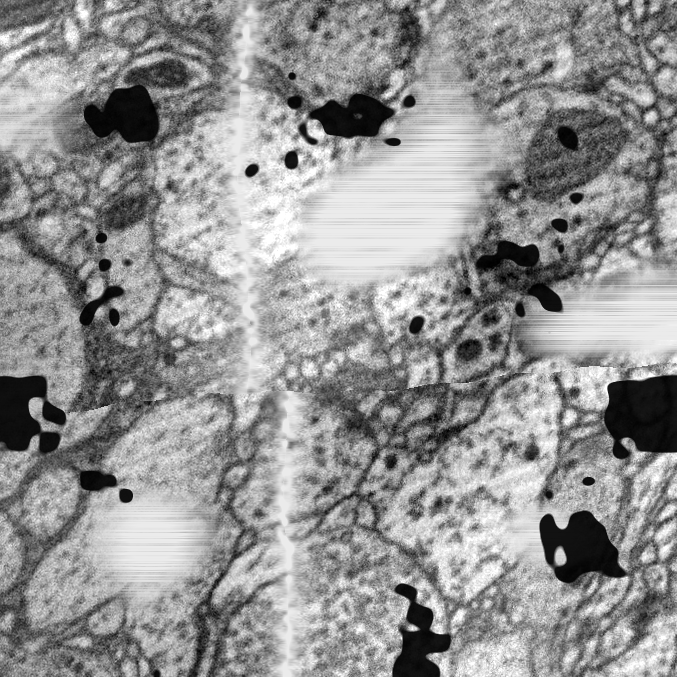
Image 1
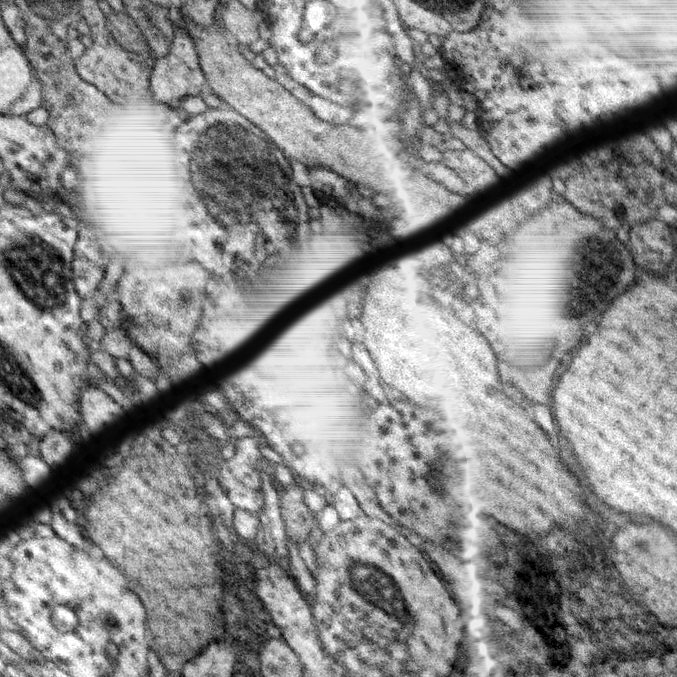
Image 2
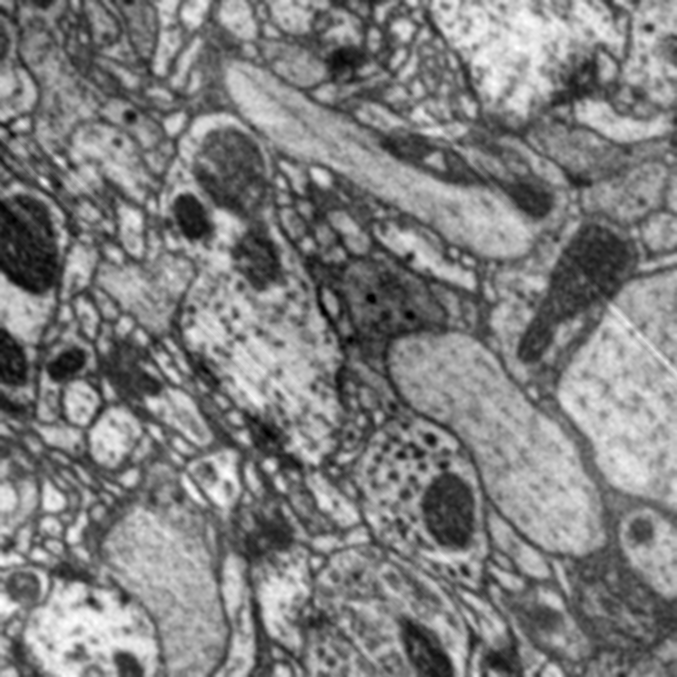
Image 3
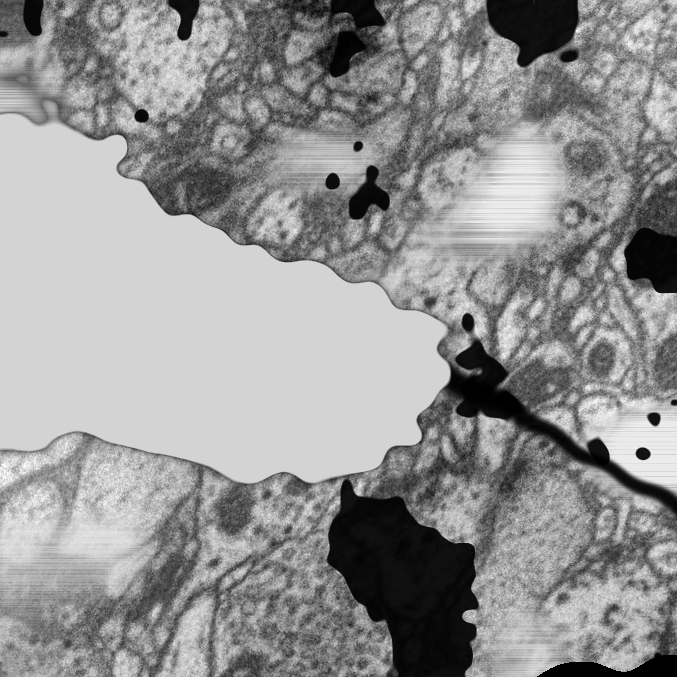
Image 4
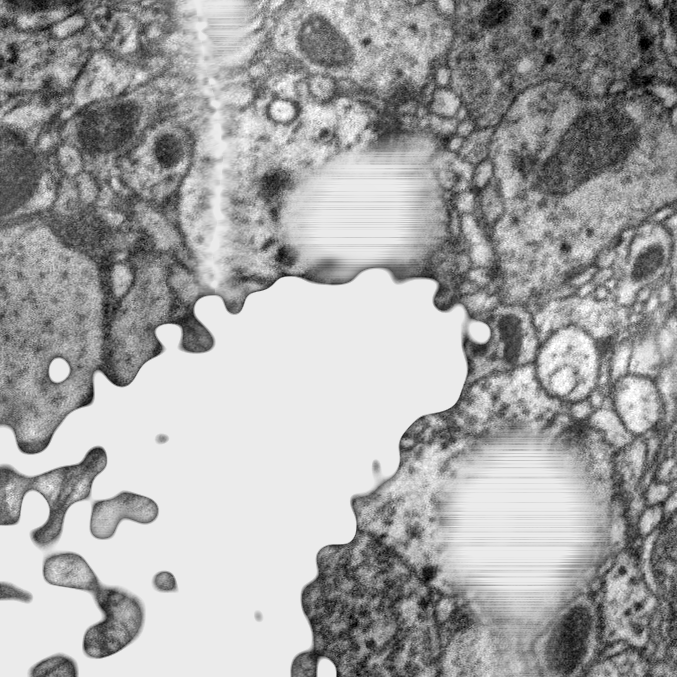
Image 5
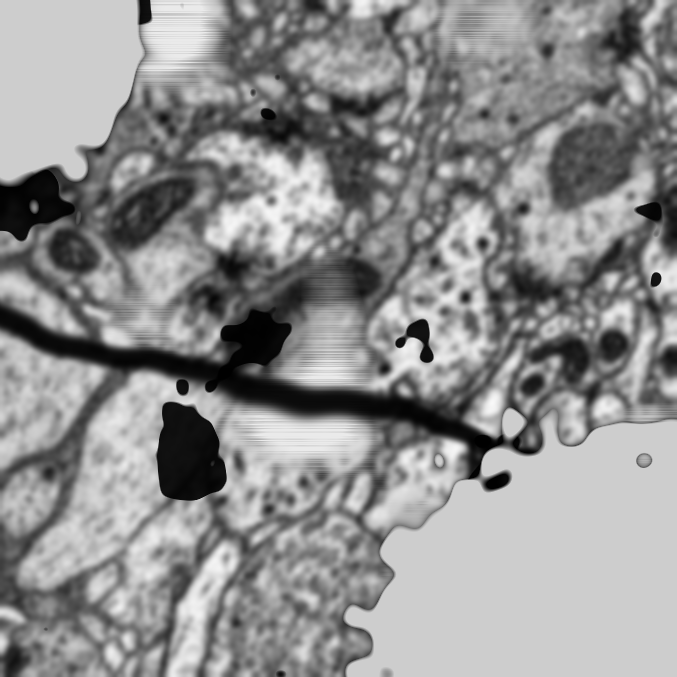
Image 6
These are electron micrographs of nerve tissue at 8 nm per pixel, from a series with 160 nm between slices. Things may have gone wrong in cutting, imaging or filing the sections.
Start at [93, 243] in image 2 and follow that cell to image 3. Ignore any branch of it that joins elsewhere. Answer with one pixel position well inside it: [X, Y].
[77, 271]

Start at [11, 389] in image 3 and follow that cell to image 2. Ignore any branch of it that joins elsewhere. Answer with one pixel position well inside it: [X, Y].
[18, 308]

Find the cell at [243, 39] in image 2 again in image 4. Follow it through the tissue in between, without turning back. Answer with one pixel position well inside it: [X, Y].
[419, 27]

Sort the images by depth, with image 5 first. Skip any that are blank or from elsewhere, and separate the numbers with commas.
5, 1, 6, 4, 3, 2

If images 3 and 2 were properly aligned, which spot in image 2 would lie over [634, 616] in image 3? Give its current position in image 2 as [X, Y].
[631, 620]

